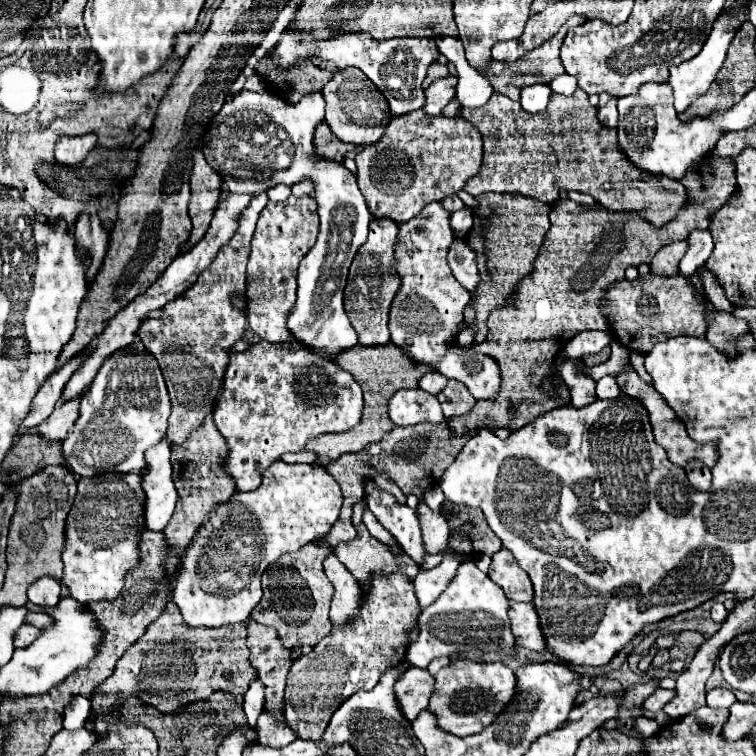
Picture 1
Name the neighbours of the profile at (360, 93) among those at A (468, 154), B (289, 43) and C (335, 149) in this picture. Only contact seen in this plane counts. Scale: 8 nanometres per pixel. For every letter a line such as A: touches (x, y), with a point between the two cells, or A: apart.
A: touches (380, 136)
B: touches (371, 82)
C: touches (332, 131)

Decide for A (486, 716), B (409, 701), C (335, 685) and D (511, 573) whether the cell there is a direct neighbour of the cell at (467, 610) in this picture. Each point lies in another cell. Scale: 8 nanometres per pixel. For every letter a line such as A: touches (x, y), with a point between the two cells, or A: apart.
A: touches (458, 656)
B: touches (418, 667)
C: touches (406, 651)
D: touches (498, 587)

